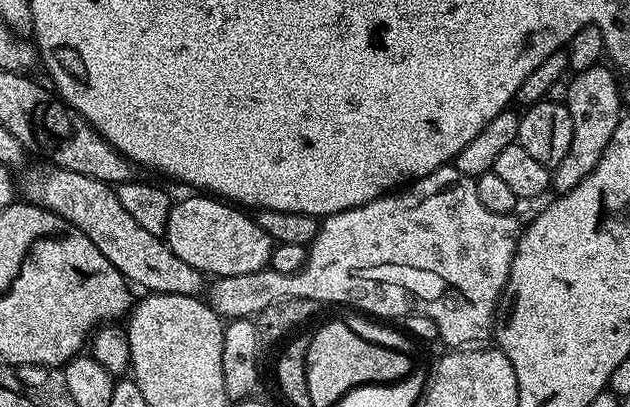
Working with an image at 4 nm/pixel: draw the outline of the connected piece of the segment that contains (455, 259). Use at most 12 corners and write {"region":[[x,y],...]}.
{"region":[[441,165],[321,218],[294,273],[213,278],[223,319],[286,297],[495,328],[520,224]]}

